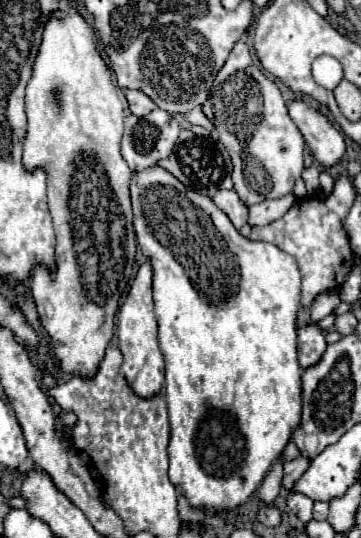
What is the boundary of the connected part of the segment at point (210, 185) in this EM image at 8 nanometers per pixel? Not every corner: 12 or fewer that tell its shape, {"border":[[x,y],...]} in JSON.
{"border":[[182,131],[158,165],[212,197],[232,189],[228,151]]}

